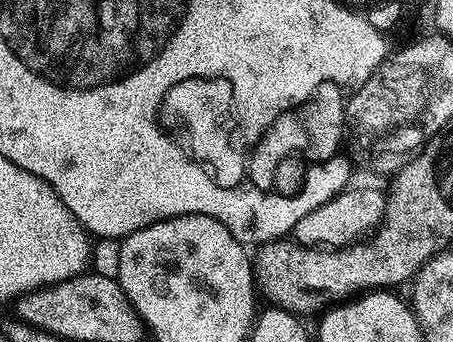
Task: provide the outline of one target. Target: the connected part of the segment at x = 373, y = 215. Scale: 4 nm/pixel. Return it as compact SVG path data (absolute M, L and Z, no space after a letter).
M356 185L345 188L340 194L325 202L311 213L302 218L291 233L294 242L303 247L316 247L318 249L342 250L364 240L365 235L374 234L384 222L388 212L388 198L386 192L373 187L356 187Z

